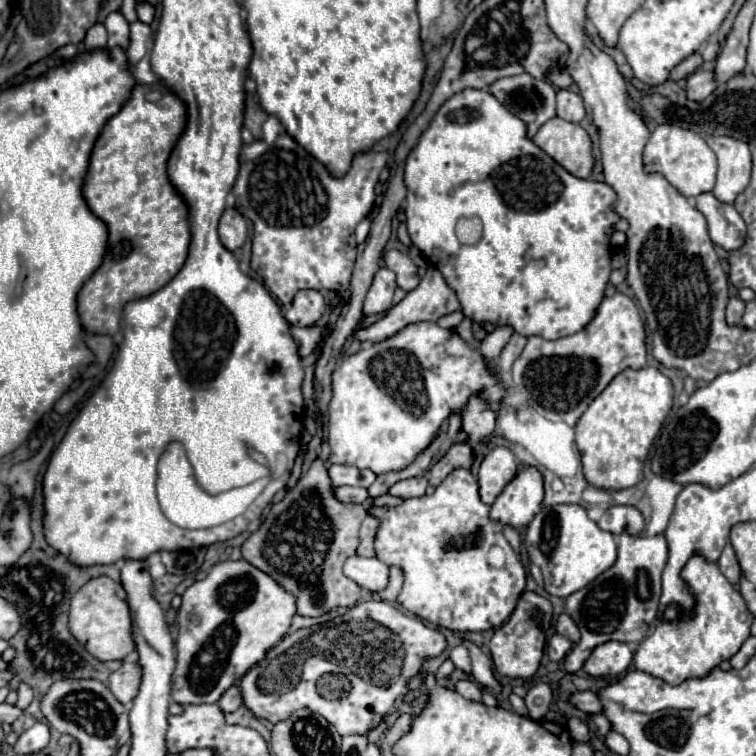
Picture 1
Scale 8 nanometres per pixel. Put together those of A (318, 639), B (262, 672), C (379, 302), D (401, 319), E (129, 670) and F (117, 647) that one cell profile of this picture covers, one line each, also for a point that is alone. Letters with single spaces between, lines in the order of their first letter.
A B
C
D
E
F

